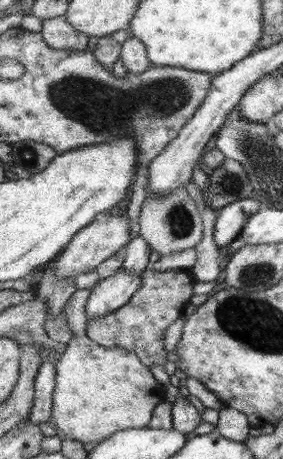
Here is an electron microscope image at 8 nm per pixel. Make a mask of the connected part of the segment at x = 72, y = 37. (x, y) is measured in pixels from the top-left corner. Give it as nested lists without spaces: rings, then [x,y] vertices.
[[[64,16],[42,19],[42,25],[43,40],[54,50],[74,52],[91,49],[89,36],[76,31]]]

